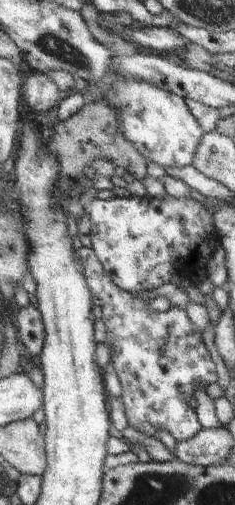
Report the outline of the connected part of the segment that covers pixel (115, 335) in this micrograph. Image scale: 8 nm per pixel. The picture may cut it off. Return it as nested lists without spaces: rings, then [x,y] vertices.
[[[82,246],[77,259],[82,265],[93,305],[103,312],[104,344],[111,352],[110,364],[121,383],[121,400],[128,425],[150,436],[170,434],[177,442],[194,439],[203,427],[188,400],[195,397],[196,383],[207,386],[216,384],[217,380],[216,365],[210,360],[202,333],[194,329],[185,309],[171,306],[166,312],[156,311],[150,297],[154,291],[143,291],[144,295],[133,294],[115,285],[92,248]]]

